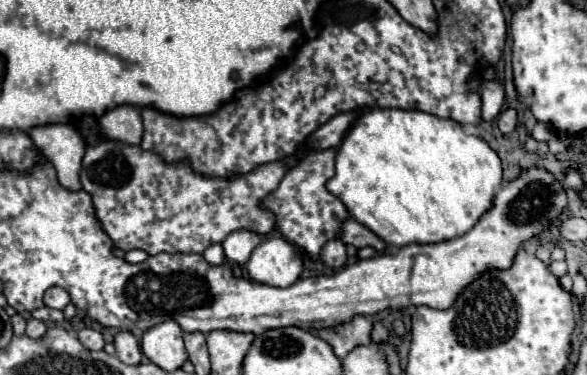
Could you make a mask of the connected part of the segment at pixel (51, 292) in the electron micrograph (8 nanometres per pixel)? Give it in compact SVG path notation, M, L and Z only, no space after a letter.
M51 287L51 289L45 291L43 301L45 301L45 305L51 307L51 309L65 309L67 303L71 301L71 297L69 297L69 293L67 293L65 289L61 289L61 287Z

